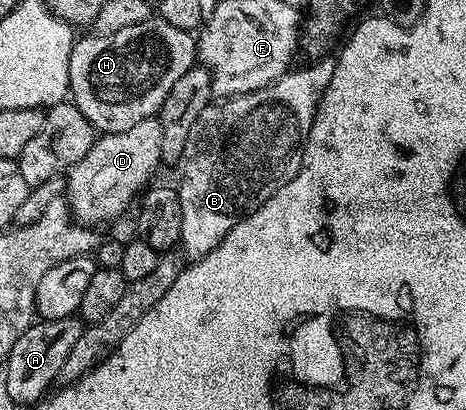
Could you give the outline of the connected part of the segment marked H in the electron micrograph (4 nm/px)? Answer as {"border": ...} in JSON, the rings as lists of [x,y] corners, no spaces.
{"border":[[[157,18],[116,30],[116,34],[89,35],[75,39],[69,95],[98,134],[123,132],[154,116],[168,98],[168,90],[196,64],[195,37]]]}

